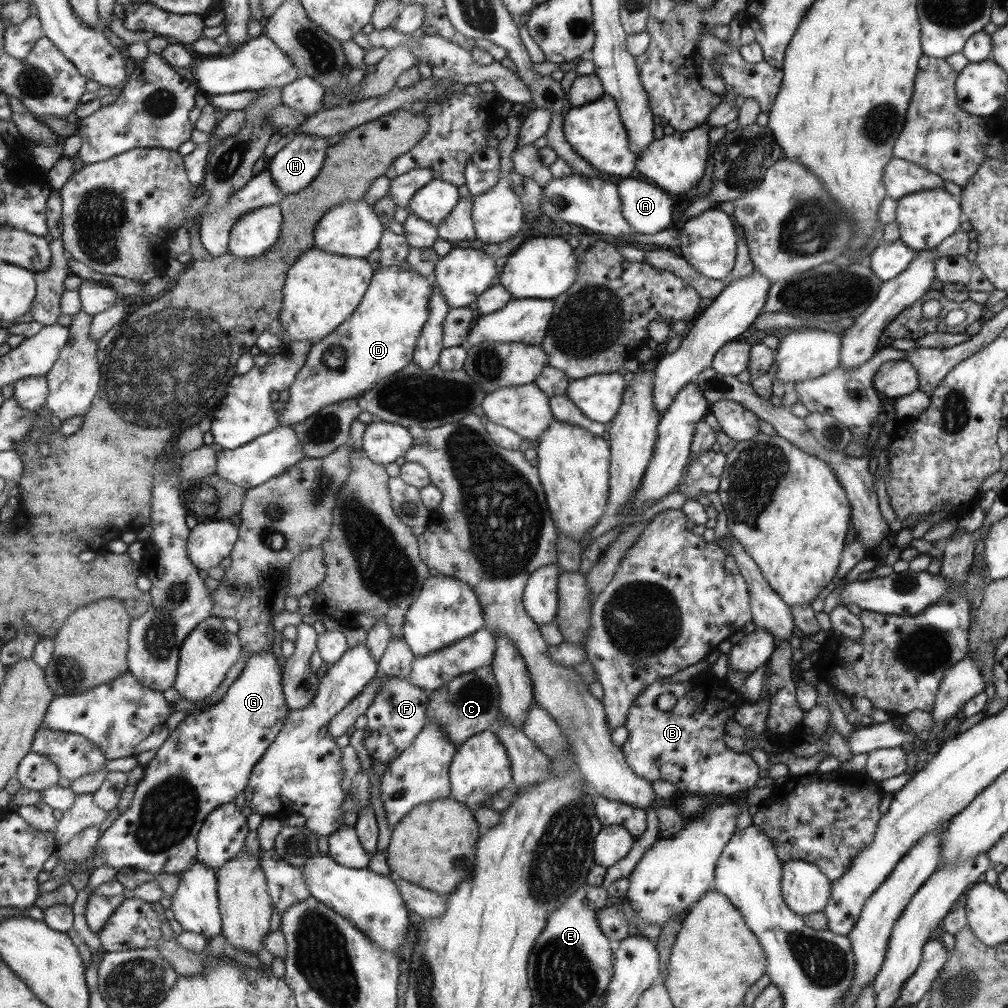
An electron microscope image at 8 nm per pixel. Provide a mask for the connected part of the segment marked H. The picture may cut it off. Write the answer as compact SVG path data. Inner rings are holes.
M294 134L283 149L268 159L267 170L283 197L300 193L315 180L327 158L327 148L324 136Z

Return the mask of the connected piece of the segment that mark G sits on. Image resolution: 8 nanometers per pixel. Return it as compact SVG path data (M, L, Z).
M272 650L247 656L244 670L218 703L202 709L198 715L187 715L174 731L169 732L154 758L144 767L143 777L136 784L131 806L102 835L95 854L87 858L88 863L93 863L96 856L103 856L106 864L116 871L134 868L144 870L152 876L180 876L196 865L199 831L202 830L207 816L218 807L234 802L240 792L245 792L255 764L275 742L276 735L290 714L283 693L285 665L276 659L278 658Z

